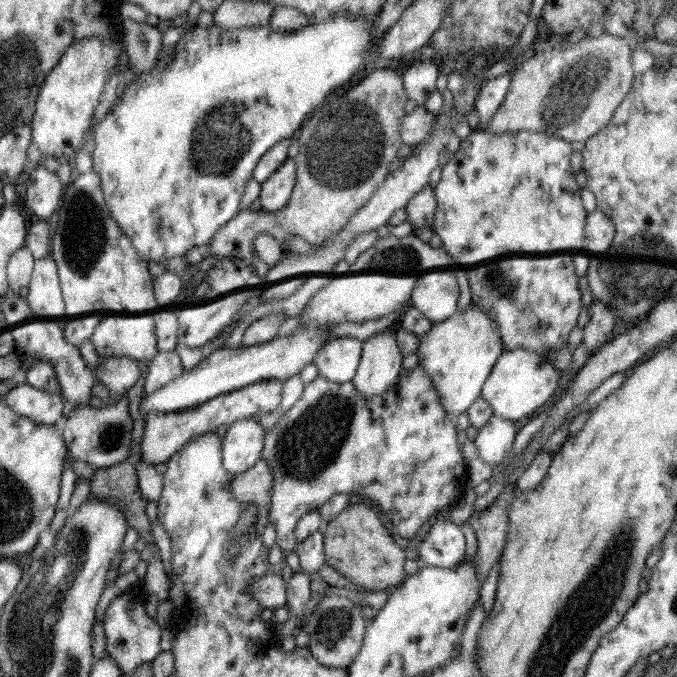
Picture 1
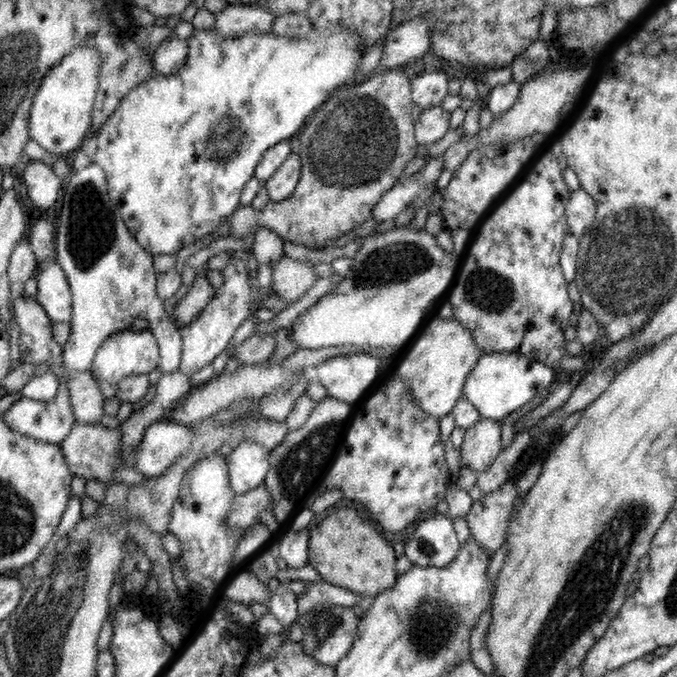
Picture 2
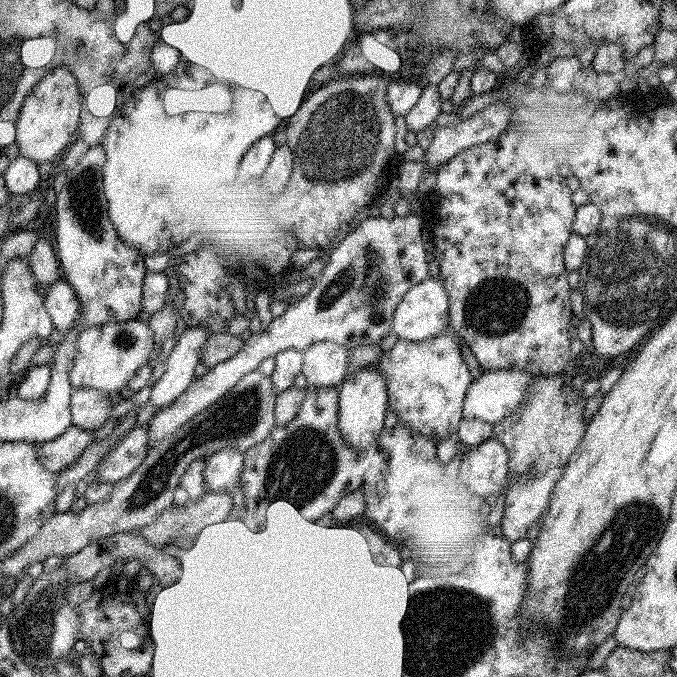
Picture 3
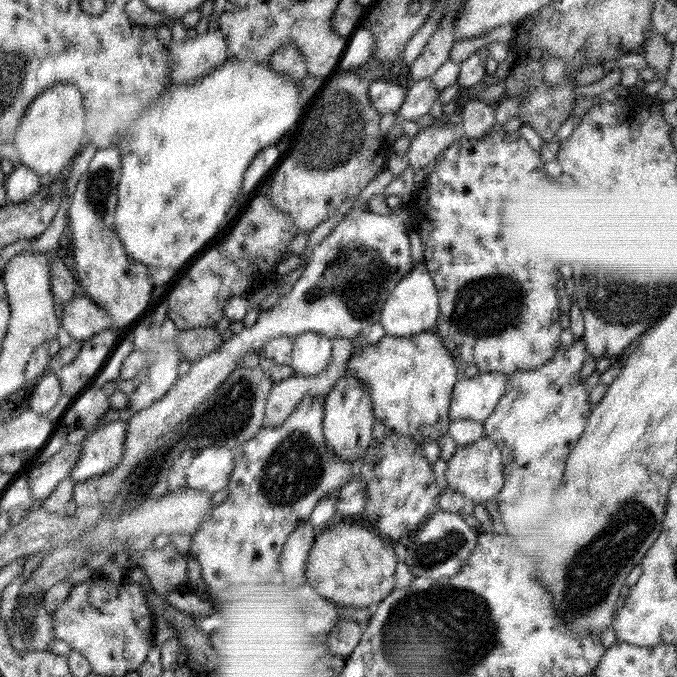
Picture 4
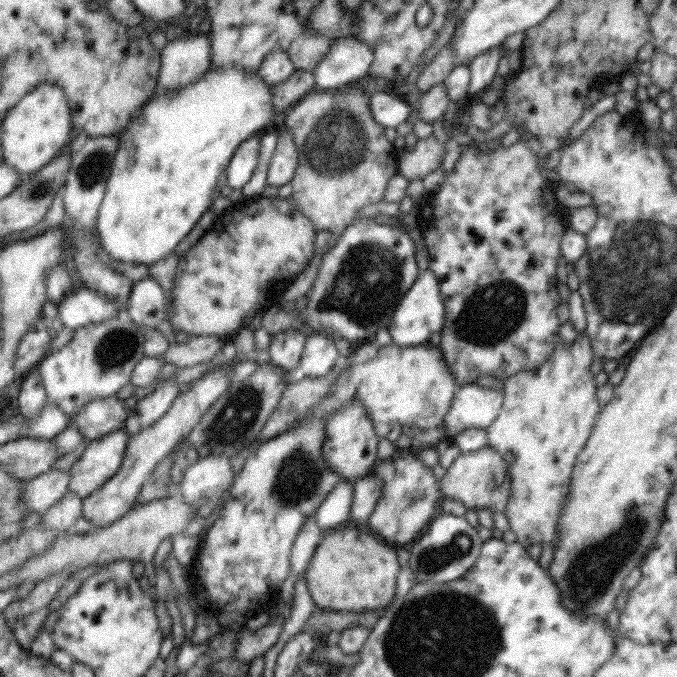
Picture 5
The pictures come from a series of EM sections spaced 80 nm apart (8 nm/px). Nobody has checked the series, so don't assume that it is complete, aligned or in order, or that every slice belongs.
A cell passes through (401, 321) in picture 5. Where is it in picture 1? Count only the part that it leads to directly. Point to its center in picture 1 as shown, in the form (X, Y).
(436, 296)

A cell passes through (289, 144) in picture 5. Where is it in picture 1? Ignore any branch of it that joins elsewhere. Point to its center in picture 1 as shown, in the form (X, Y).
(275, 194)

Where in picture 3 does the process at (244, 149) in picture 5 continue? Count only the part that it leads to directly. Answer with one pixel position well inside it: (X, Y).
(258, 161)

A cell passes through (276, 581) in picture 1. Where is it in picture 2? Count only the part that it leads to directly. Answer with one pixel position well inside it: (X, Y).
(243, 587)

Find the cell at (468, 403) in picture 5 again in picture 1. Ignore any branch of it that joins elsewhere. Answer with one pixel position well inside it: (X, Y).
(521, 384)

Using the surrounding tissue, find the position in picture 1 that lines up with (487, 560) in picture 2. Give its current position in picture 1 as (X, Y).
(495, 561)

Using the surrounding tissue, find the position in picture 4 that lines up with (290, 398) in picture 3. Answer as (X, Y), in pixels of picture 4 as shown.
(282, 392)

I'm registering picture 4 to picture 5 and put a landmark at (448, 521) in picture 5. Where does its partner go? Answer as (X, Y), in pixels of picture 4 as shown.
(443, 518)

